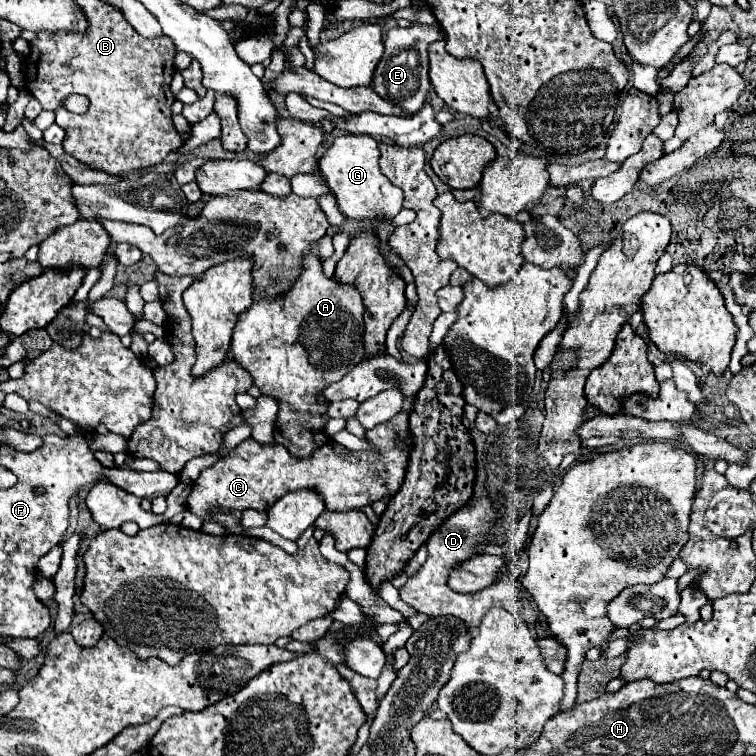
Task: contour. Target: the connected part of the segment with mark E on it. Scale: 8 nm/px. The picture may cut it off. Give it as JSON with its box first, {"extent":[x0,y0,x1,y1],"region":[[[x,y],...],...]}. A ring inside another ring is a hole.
{"extent":[373,24,443,114],"region":[[[413,24],[409,28],[391,28],[385,34],[385,54],[375,68],[373,76],[373,90],[383,96],[385,100],[399,104],[409,114],[415,114],[427,100],[431,90],[429,84],[429,60],[427,60],[427,46],[435,40],[441,40],[443,34],[439,32],[439,24],[435,26],[419,26]]]}

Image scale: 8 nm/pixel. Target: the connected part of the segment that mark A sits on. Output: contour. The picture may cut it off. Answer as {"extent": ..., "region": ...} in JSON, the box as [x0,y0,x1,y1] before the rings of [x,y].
{"extent":[231,254,365,458],"region":[[[307,254],[303,258],[303,266],[305,268],[299,280],[289,294],[281,296],[281,300],[253,302],[253,306],[239,316],[231,340],[231,354],[235,362],[251,374],[253,386],[257,386],[261,394],[279,402],[273,438],[275,442],[283,444],[295,458],[309,458],[309,454],[313,454],[329,440],[325,436],[329,402],[323,398],[323,390],[329,384],[341,380],[365,356],[363,302],[359,292],[349,284],[335,284],[331,278],[327,278],[321,270],[321,260],[315,254]]]}

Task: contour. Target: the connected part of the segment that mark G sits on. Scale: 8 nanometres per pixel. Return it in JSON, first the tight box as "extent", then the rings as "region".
{"extent":[319,134,403,220],"region":[[[343,134],[321,154],[319,168],[327,180],[327,186],[337,198],[339,210],[351,220],[393,220],[403,206],[401,188],[393,186],[379,170],[379,146],[377,140],[365,134]]]}

